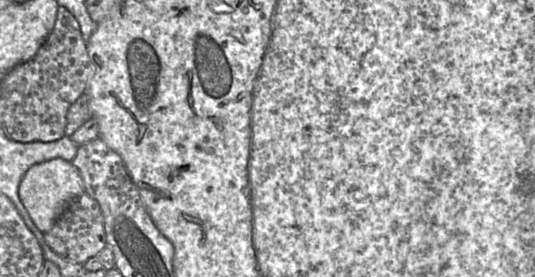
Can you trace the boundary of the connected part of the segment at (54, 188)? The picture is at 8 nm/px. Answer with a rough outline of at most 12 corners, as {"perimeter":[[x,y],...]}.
{"perimeter":[[61,158],[35,164],[19,197],[46,234],[85,192]]}

